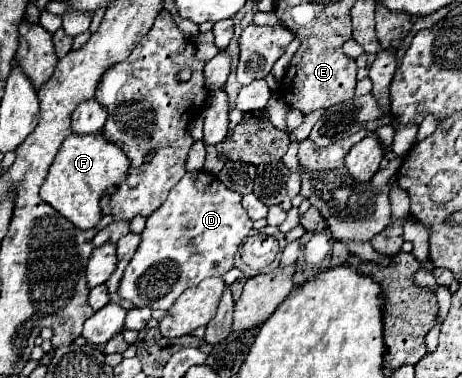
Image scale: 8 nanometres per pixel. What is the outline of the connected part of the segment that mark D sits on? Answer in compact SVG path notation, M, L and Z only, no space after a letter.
M205 171L185 173L159 211L147 219L141 243L123 273L119 295L137 307L169 309L185 289L197 287L207 277L227 273L251 227L253 221L243 211L241 195L235 195Z

